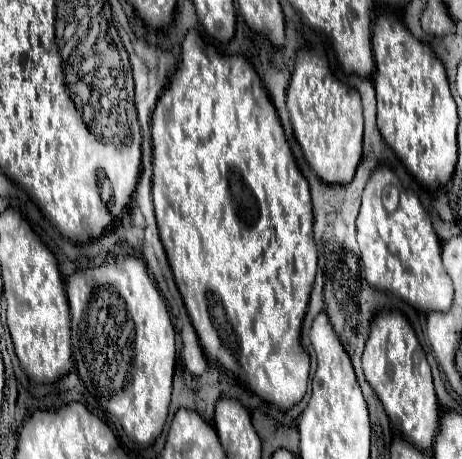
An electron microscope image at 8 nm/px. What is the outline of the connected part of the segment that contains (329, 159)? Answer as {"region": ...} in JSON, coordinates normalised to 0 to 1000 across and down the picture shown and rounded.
{"region":[[[701,102],[643,111],[621,194],[621,237],[639,298],[673,368],[703,399],[760,399],[786,325],[786,233],[773,198],[721,163]]]}

